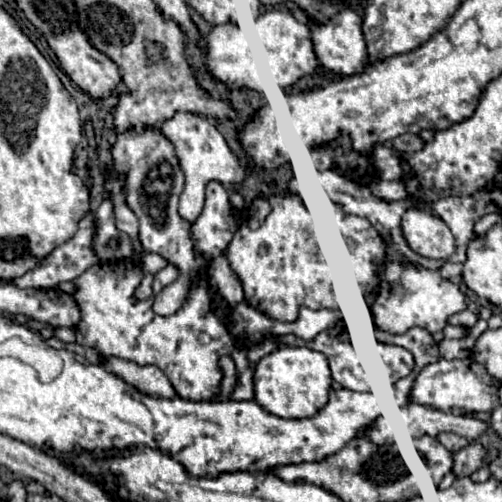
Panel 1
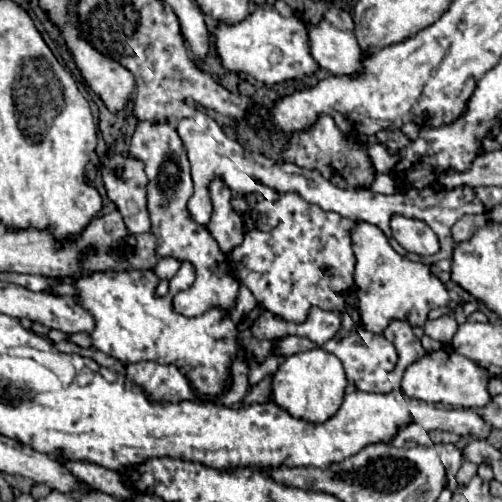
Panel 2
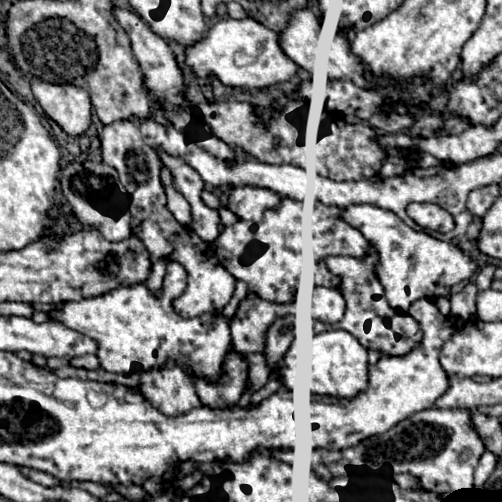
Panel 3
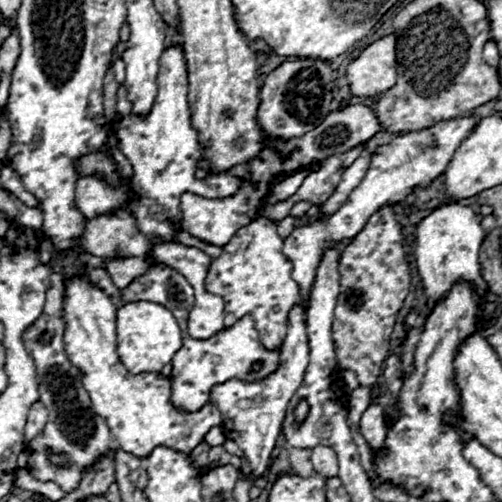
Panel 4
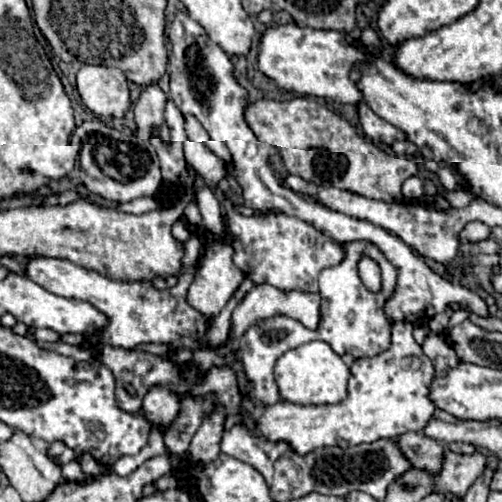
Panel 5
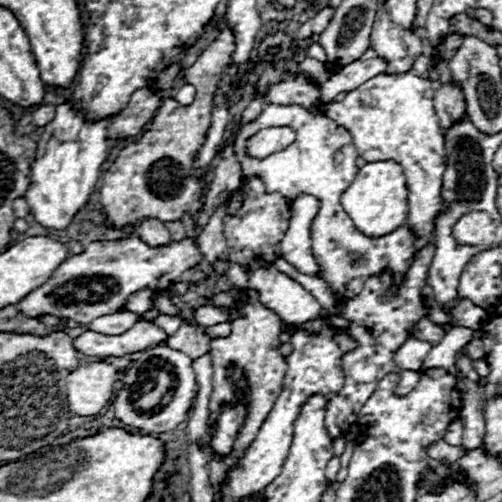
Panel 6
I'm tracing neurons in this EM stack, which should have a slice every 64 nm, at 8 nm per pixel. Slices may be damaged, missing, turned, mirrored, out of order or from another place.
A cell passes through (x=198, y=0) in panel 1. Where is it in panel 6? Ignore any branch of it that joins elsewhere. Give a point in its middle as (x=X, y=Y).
(x=7, y=278)

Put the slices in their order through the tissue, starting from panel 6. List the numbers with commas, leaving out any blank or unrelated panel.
6, 5, 4, 3, 2, 1

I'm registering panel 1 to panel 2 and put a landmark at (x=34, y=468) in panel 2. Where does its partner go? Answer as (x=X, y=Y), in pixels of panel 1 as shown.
(x=21, y=463)

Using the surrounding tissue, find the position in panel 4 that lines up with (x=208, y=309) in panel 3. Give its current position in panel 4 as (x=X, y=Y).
(x=189, y=222)

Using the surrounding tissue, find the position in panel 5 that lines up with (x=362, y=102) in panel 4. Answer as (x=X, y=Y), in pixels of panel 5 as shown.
(x=130, y=105)

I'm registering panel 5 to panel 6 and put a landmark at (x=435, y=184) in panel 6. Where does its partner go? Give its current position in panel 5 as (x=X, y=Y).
(x=327, y=434)

